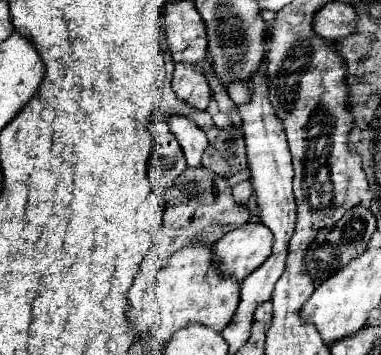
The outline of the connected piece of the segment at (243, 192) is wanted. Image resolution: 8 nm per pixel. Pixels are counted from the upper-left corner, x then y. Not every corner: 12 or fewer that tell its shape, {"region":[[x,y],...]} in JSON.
{"region":[[250,181],[232,187],[236,203],[248,203],[252,197]]}

